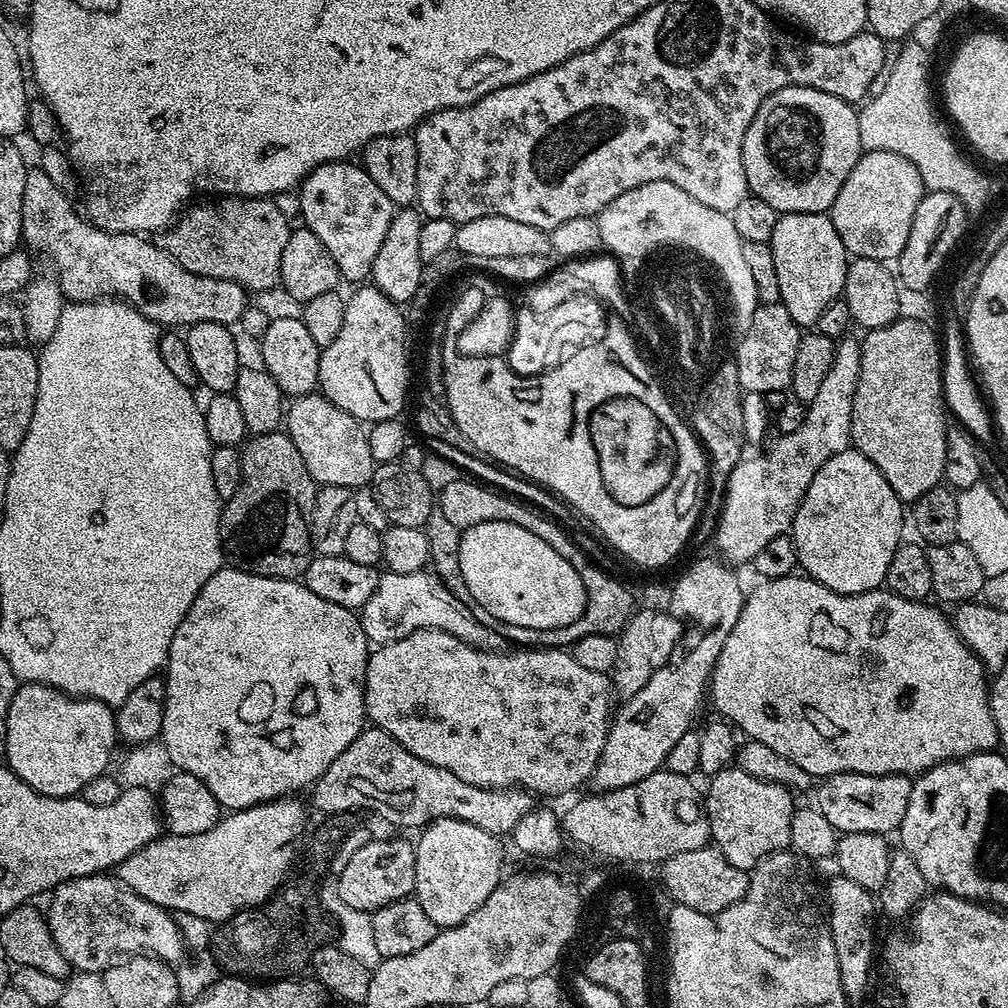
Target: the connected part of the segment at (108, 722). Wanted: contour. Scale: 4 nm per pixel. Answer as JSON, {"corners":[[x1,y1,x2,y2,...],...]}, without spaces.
{"corners":[[24,682,17,687,14,698,10,702,8,725,6,726,6,734,2,737,2,744,4,744,5,754,8,755,8,760,6,760,7,767,11,768,13,774,18,778,22,778,22,782,26,782,34,791,40,792,44,796,75,796,80,794,92,779,105,775,109,771,108,759,112,756,112,747,118,744,116,713,109,705,102,703,101,700,73,698,67,696,65,692,59,692,58,689,50,687,48,684,30,684]]}

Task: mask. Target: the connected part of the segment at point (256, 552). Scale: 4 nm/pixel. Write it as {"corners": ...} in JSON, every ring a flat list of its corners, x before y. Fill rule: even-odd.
{"corners":[[281,430,262,434,261,436,252,436,251,439,243,445,240,461,242,462,242,482,238,486,238,494,230,498,224,505,220,514,220,538,227,563,234,568,240,568,244,572,249,572,255,576,273,576,276,580,296,580,303,577,306,566,310,566,314,549,312,547,312,511,318,485,310,470,306,470,306,462,302,462,302,454,298,454,298,446,288,437,287,431]]}

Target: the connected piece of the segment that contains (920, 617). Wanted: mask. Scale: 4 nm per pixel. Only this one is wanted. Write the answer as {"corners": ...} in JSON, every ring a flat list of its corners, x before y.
{"corners":[[803,574,764,580,753,592,747,593,742,614,734,630,730,630,720,657,716,659,710,681,710,704,712,700,713,706,724,715,721,717,727,718,737,729,740,727,747,739,765,743,778,754,788,756,814,778,833,776,839,772,911,777,941,764,943,760,955,760,975,752,991,752,997,747,998,737,992,717,990,684,987,679,984,681,986,669,979,657,960,640,953,621,930,605,923,600,907,600,887,590,853,596,838,594]]}

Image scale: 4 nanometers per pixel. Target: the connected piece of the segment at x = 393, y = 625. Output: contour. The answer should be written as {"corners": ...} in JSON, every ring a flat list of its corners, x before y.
{"corners":[[385,571,379,580,370,602,360,609,360,624,368,640,376,646,390,644,426,629,428,624,444,624,444,600,453,600,444,585,425,571,416,573,394,573]]}

